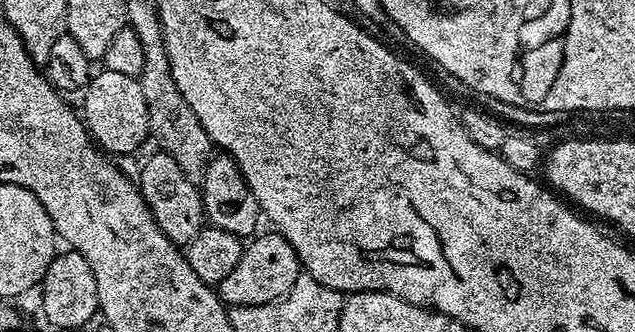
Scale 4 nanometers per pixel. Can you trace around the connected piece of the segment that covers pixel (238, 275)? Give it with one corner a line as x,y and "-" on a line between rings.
268,230
265,236
257,235
245,247
238,266
234,266
234,270
230,270
230,274
226,274
218,285
218,295
225,305
237,308
273,304
275,300
283,300
287,296
301,275
300,259
296,257
288,239
275,230

